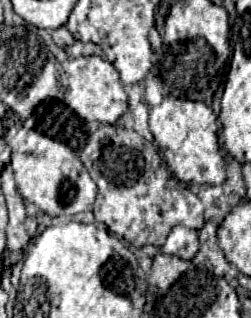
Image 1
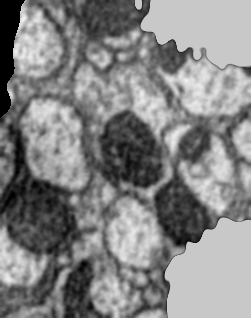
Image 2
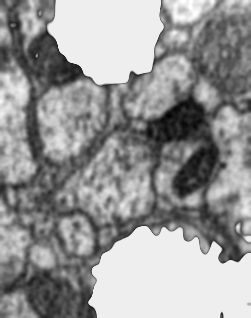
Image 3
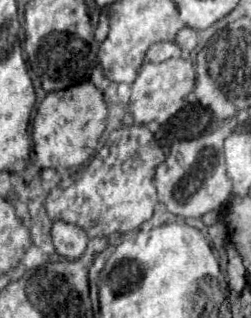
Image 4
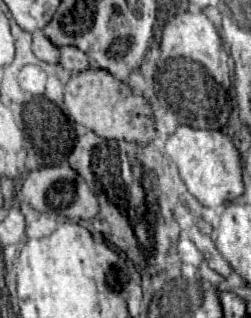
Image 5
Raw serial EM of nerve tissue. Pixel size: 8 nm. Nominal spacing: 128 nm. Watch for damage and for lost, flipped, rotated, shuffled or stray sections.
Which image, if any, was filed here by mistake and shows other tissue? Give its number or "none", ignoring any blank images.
none

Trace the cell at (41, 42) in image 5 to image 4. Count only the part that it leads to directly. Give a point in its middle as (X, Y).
(186, 39)

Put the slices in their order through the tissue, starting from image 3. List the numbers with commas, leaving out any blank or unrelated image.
3, 4, 1, 2, 5

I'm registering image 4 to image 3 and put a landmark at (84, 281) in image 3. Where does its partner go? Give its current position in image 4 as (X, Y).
(80, 279)

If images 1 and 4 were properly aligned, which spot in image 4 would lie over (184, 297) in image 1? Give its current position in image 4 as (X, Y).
(61, 295)

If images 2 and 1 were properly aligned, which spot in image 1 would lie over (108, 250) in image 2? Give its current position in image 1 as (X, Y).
(112, 67)

